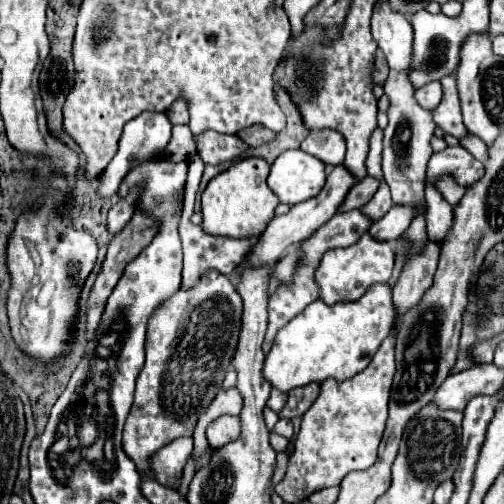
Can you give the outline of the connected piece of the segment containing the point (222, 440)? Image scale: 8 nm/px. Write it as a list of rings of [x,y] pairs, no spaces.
[[[222,416],[222,418],[214,420],[206,428],[206,438],[212,448],[222,448],[224,444],[238,440],[240,438],[240,418],[238,416]]]

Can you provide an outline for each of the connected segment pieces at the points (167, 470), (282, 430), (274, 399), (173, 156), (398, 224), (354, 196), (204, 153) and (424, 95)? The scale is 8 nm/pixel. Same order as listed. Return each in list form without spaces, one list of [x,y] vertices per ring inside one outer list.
[[[180,438],[160,448],[160,452],[152,456],[152,464],[150,464],[156,476],[156,482],[164,486],[168,484],[168,480],[174,480],[176,476],[180,476],[190,452],[192,452],[192,438]]]
[[[280,418],[280,420],[276,422],[276,426],[274,426],[274,432],[280,434],[280,436],[284,436],[284,438],[291,439],[294,434],[292,421]]]
[[[272,390],[272,392],[270,392],[268,406],[270,406],[274,412],[280,412],[280,410],[286,406],[286,402],[288,402],[288,396],[286,396],[286,394],[282,394],[282,392],[276,392],[276,390]]]
[[[174,126],[172,128],[172,138],[166,148],[166,158],[168,160],[188,160],[192,154],[196,154],[196,142],[188,126]]]
[[[392,206],[390,212],[384,218],[376,220],[368,232],[374,240],[396,242],[402,236],[402,232],[408,228],[412,216],[414,216],[414,210],[410,206],[408,208],[406,206]]]
[[[366,176],[364,180],[360,180],[358,184],[354,184],[350,188],[350,192],[346,194],[346,200],[340,206],[340,212],[354,210],[354,208],[362,208],[374,196],[376,188],[378,188],[378,180],[372,178],[372,176]]]
[[[206,132],[196,138],[198,142],[198,154],[206,164],[222,164],[222,162],[232,162],[240,156],[246,154],[250,148],[244,140],[238,136],[226,136],[218,132]]]
[[[430,82],[426,86],[422,86],[420,90],[416,90],[416,102],[422,108],[434,110],[440,104],[442,96],[440,96],[440,82]]]

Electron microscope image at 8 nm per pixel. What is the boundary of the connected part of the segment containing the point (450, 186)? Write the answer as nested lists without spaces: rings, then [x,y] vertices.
[[[442,178],[440,182],[438,182],[438,188],[440,188],[440,192],[444,194],[444,198],[448,200],[448,204],[450,206],[456,206],[460,200],[462,200],[462,196],[464,196],[464,188],[462,186],[458,186],[452,178]]]

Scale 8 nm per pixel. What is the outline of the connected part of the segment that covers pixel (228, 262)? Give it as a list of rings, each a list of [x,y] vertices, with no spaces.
[[[190,220],[180,222],[180,238],[182,238],[182,248],[184,248],[184,270],[182,270],[182,288],[192,288],[204,272],[216,270],[220,274],[232,274],[234,266],[240,264],[244,258],[244,252],[252,248],[256,242],[254,238],[242,238],[242,240],[232,240],[232,238],[222,238],[222,236],[210,236],[206,234],[200,226],[194,226]]]

